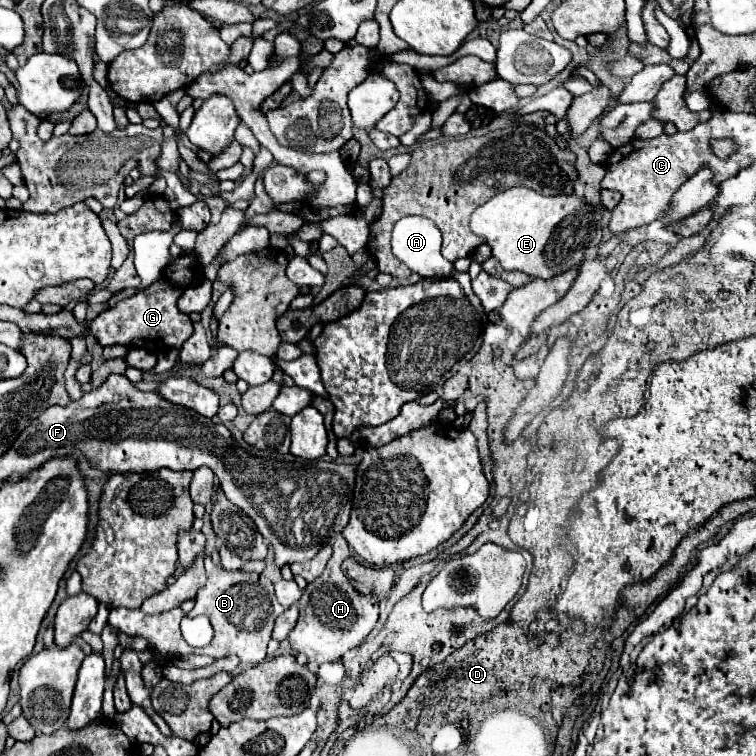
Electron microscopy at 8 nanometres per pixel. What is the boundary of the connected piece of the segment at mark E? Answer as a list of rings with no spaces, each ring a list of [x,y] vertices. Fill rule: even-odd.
[[[509,188],[487,200],[473,212],[471,230],[487,240],[505,270],[521,270],[543,280],[579,266],[585,250],[599,246],[603,238],[599,208],[583,202],[575,192],[543,196],[529,188]]]

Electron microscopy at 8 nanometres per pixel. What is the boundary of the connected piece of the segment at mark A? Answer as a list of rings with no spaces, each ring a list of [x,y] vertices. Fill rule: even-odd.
[[[405,216],[393,228],[393,254],[421,278],[449,278],[453,264],[441,256],[441,232],[435,222],[421,216]]]

